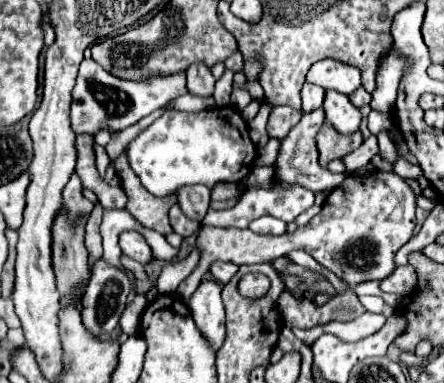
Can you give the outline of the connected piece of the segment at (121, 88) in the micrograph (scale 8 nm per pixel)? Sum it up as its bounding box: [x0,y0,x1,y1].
[71,59,187,135]

